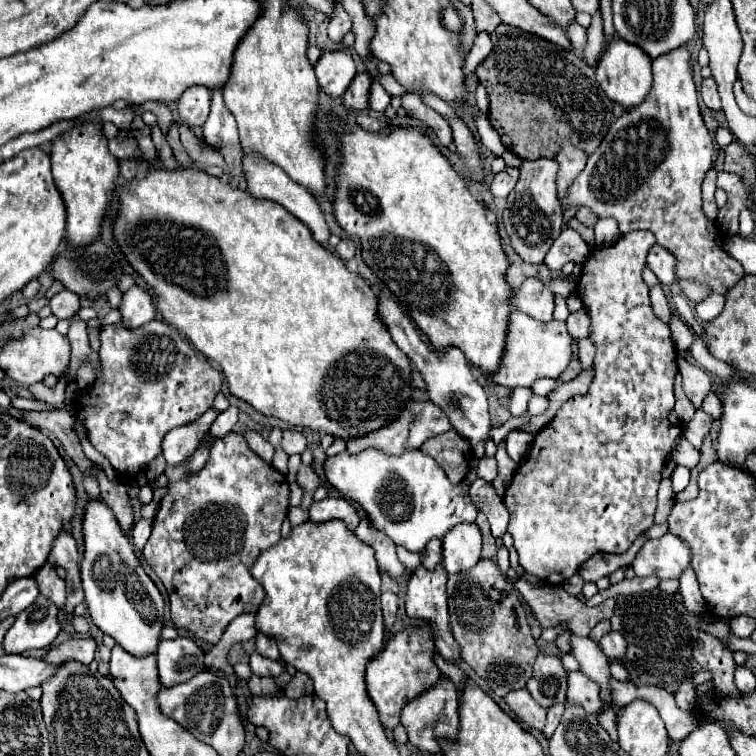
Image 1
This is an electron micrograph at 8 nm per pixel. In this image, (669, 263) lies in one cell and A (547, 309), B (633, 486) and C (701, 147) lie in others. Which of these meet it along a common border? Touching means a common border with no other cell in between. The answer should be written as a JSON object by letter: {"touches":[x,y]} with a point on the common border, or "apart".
{"A":"apart","B":{"touches":[647,254]},"C":{"touches":[673,254]}}

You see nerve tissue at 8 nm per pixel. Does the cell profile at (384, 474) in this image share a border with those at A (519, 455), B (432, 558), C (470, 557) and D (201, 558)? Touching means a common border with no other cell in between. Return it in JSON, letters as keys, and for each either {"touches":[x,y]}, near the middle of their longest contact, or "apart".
{"A":"apart","B":{"touches":[429,541]},"C":{"touches":[455,527]},"D":"apart"}

